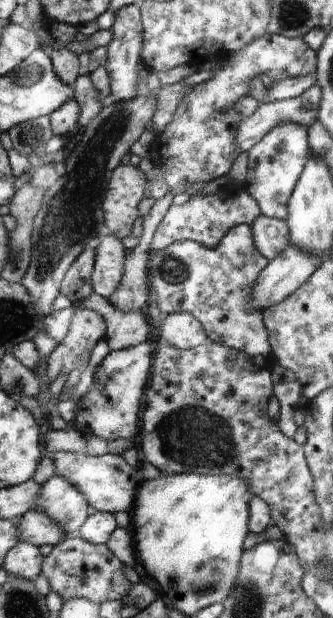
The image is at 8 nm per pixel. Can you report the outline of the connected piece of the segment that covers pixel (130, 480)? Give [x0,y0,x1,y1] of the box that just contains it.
[52,451,143,514]

